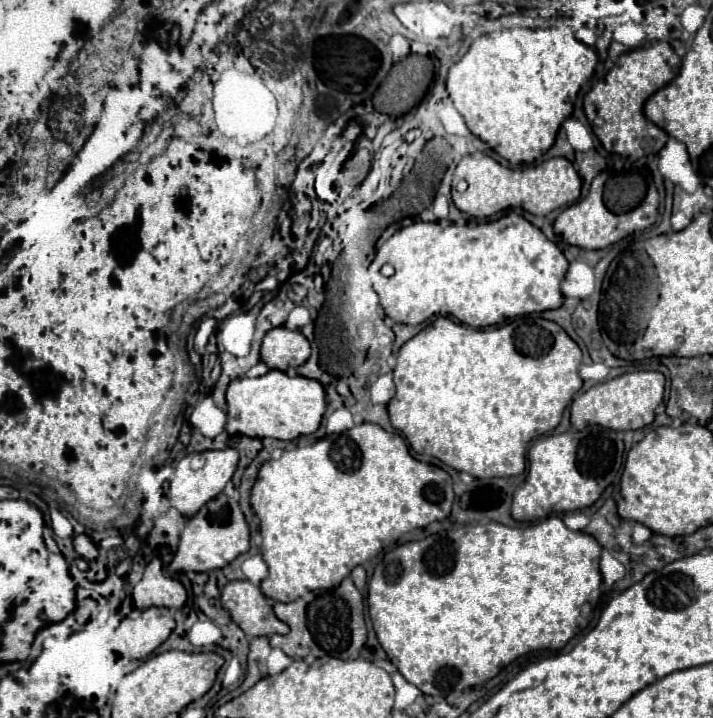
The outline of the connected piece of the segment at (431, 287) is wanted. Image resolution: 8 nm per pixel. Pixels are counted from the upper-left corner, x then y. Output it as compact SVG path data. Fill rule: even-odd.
M506 214L492 222L468 226L440 226L436 222L416 222L398 230L376 252L374 290L388 318L400 324L422 324L430 316L450 316L470 328L499 327L517 316L544 312L562 304L560 282L566 274L568 260L562 250L550 242L536 226L520 214ZM382 264L394 268L392 276L382 276Z

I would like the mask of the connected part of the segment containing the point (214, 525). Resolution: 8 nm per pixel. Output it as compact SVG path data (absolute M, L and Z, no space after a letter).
M220 494L210 504L206 504L182 530L180 544L174 560L168 570L176 572L210 572L216 568L228 566L236 556L248 552L250 548L250 530L244 520L244 514L236 500Z

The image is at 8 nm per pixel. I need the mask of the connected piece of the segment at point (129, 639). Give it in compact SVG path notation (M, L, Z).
M148 608L138 618L124 618L116 630L116 652L126 658L146 658L174 630L168 608Z

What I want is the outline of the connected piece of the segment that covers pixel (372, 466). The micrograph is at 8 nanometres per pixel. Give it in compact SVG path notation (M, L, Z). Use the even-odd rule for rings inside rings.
M358 424L348 432L324 436L312 446L284 450L280 460L262 464L250 496L250 506L260 518L262 558L268 564L268 576L260 590L264 596L286 604L306 592L334 588L352 568L380 554L402 534L444 520L450 514L452 500L448 472L416 460L400 434L390 434L378 424Z

